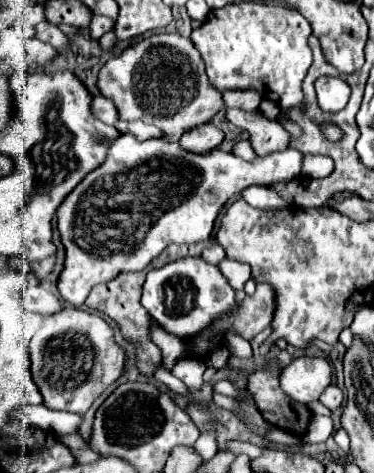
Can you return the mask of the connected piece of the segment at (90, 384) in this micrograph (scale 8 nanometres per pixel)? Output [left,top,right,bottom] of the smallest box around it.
[29,306,125,414]

